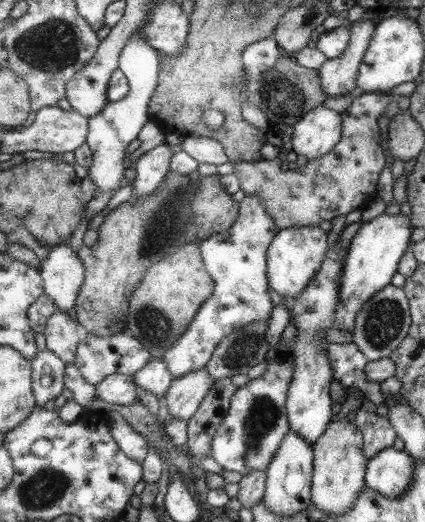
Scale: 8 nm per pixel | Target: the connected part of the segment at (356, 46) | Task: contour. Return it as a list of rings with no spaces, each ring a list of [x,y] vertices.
[[[364,20],[349,25],[348,46],[339,58],[326,60],[318,71],[319,85],[325,97],[339,97],[357,87],[357,71],[368,50],[375,22]]]

